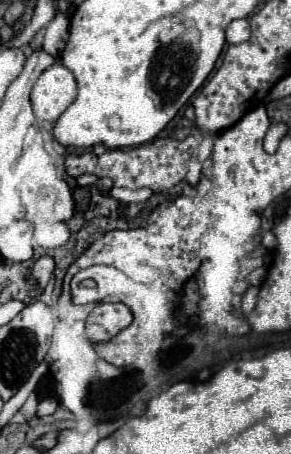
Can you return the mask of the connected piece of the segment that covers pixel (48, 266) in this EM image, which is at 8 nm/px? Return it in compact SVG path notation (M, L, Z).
M41 256L39 260L35 260L33 266L35 268L41 268L41 288L45 288L47 282L51 280L51 276L53 276L53 270L55 270L53 258L51 256Z

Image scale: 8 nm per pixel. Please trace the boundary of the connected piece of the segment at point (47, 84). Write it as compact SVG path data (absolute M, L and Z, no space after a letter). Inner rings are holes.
M55 62L49 70L45 70L33 86L31 104L33 112L39 120L55 122L75 100L77 84L71 70L67 70L61 62Z

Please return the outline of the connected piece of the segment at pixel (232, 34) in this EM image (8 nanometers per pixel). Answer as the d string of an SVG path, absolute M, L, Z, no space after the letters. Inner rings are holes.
M241 18L241 20L233 20L227 26L227 44L241 44L249 40L249 20Z

